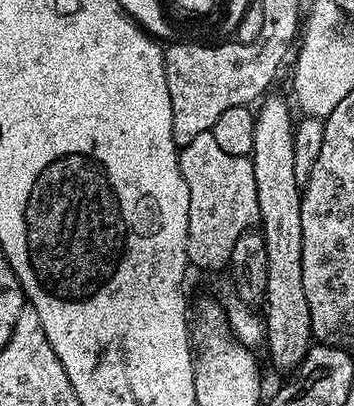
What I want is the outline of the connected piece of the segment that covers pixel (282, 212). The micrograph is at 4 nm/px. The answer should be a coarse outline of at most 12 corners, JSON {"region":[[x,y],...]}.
{"region":[[256,108],[251,158],[267,249],[264,346],[289,373],[313,330],[303,289],[295,115]]}

